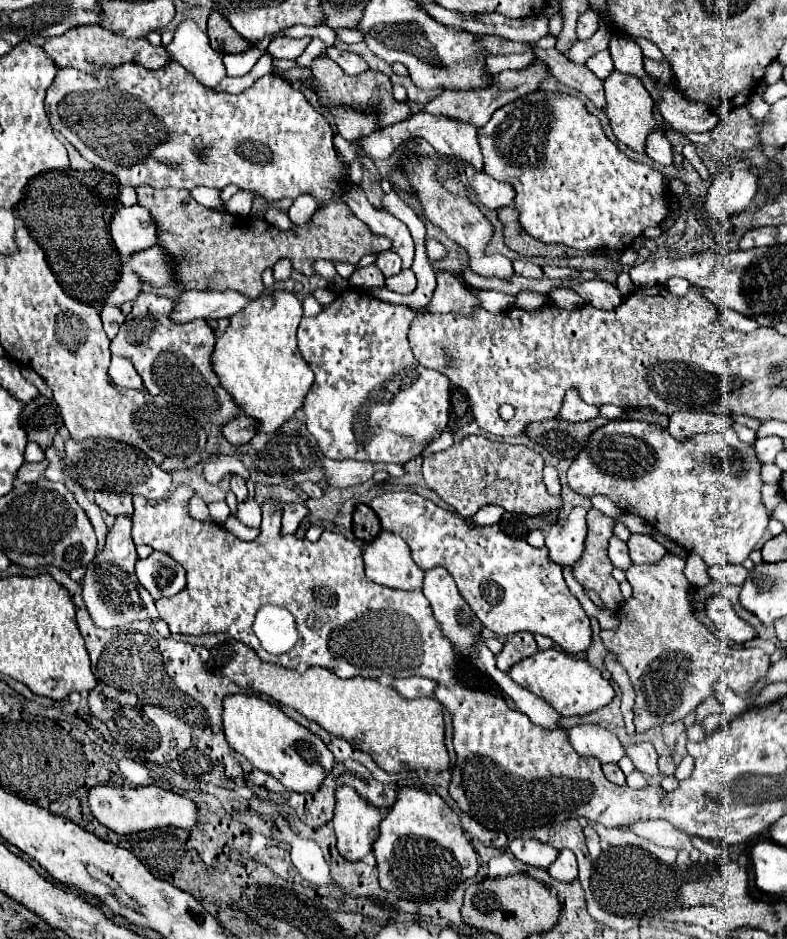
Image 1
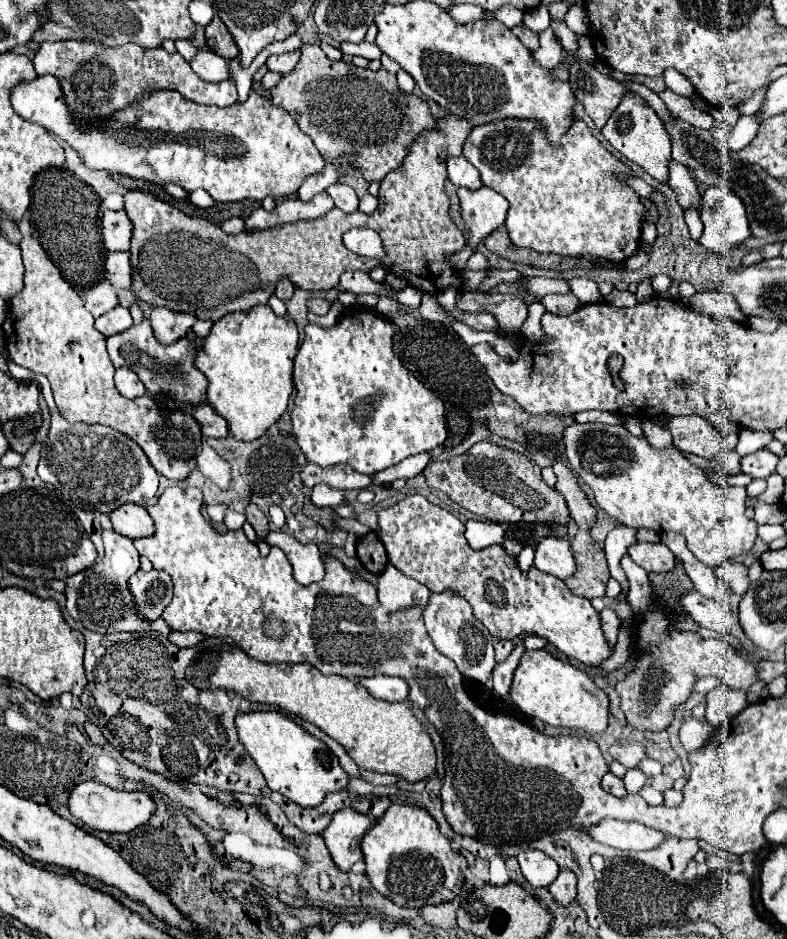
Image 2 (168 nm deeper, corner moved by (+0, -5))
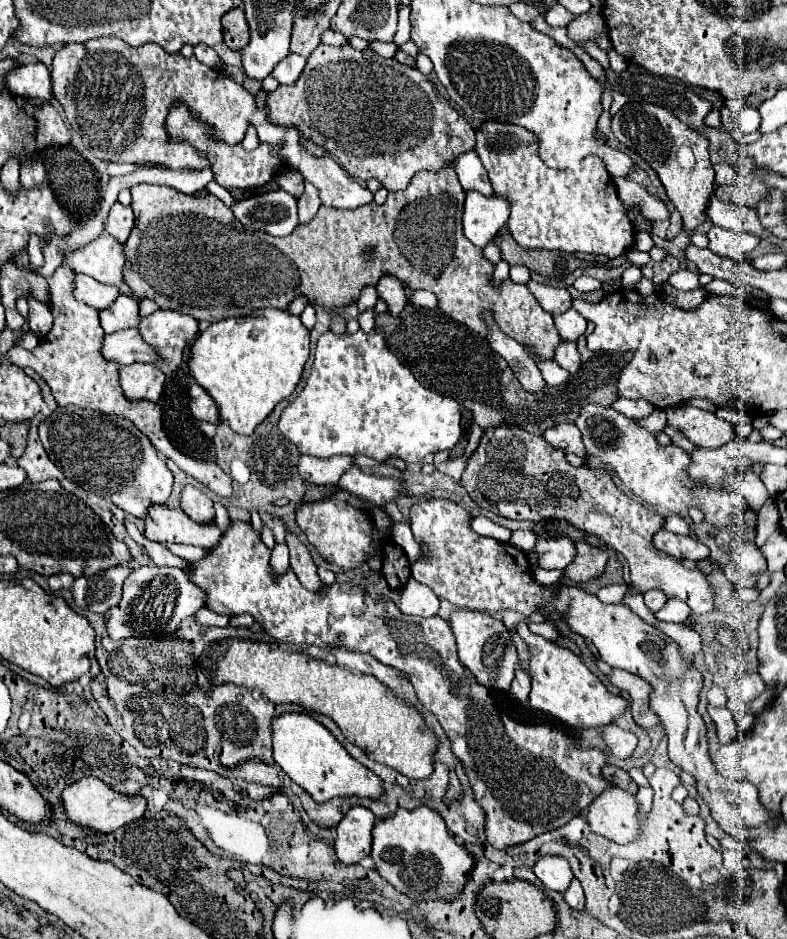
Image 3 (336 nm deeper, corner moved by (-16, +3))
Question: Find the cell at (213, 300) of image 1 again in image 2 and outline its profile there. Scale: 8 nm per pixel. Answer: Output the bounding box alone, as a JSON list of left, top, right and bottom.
[148,307,196,345]

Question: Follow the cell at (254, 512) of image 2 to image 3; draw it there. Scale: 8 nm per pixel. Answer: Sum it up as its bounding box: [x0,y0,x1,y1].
[286,531,322,591]

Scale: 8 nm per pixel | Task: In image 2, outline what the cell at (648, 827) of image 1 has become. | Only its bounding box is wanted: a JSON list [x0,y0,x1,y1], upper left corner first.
[586,819,666,851]

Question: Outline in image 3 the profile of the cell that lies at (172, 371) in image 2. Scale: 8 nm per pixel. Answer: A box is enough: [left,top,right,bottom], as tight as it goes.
[104,329,162,365]

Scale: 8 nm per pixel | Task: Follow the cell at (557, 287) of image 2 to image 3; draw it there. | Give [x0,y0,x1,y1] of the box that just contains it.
[576,275,602,293]

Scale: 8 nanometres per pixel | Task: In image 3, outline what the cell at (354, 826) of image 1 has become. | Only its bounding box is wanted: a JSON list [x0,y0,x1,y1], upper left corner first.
[336,805,374,865]

